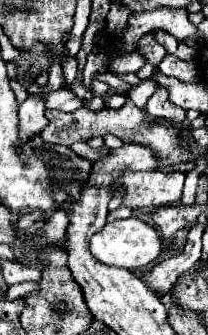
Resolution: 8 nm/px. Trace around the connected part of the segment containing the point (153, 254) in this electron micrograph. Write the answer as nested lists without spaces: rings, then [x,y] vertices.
[[[137,217],[107,223],[101,233],[91,237],[91,253],[93,253],[93,257],[97,257],[105,265],[125,267],[129,271],[135,271],[135,269],[141,269],[141,267],[153,263],[161,255],[161,251],[163,251],[163,241],[161,241],[159,233],[155,231],[155,227],[143,223]]]

